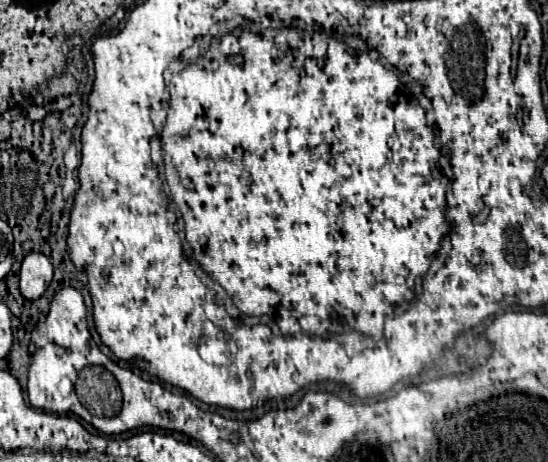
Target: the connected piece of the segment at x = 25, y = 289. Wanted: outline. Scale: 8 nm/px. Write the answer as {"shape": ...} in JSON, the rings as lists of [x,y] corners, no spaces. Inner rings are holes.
{"shape":[[[30,253],[22,261],[20,269],[20,291],[24,299],[38,299],[52,281],[54,267],[42,253]]]}

